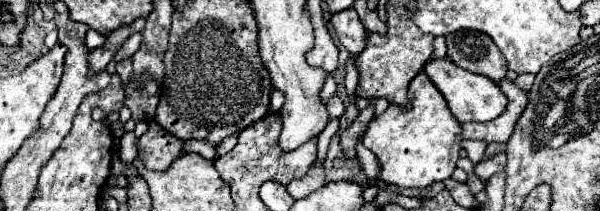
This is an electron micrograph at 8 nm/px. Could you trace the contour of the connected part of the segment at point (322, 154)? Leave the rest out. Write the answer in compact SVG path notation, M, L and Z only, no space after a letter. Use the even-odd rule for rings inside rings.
M340 118L331 120L331 122L328 123L328 126L326 126L326 130L323 130L318 136L317 158L321 162L326 158L332 136L334 136L334 132L336 132L336 128L338 128L338 122L340 122Z

